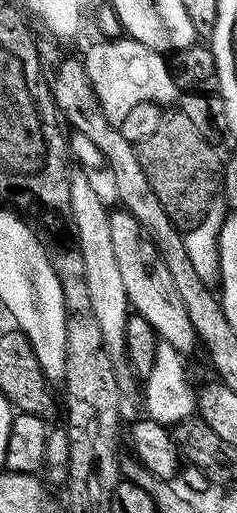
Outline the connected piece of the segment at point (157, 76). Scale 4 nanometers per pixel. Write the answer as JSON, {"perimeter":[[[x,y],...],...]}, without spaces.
{"perimeter":[[[127,37],[101,38],[99,42],[85,49],[82,62],[106,121],[119,125],[137,105],[150,102],[172,105],[179,100],[181,89],[174,81],[168,59],[161,52]]]}

